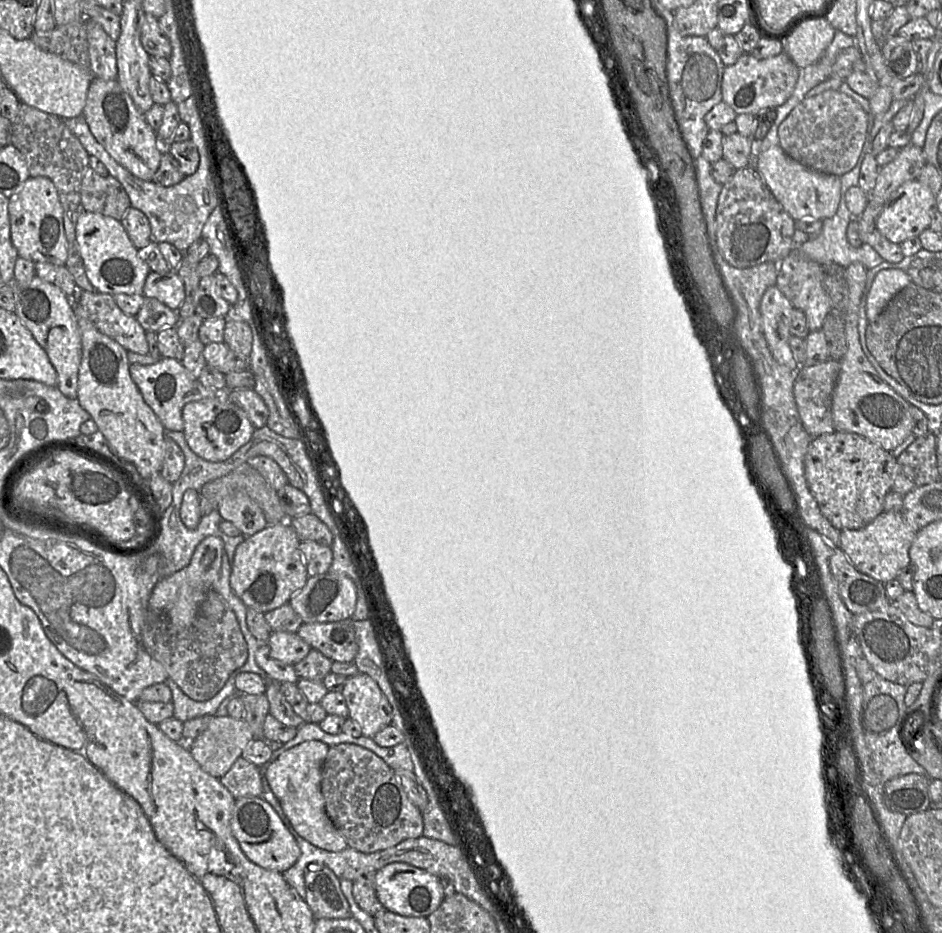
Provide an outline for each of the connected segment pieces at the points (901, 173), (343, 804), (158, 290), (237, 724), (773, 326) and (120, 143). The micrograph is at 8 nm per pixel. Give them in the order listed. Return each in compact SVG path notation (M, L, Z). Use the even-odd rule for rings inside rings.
M913 144L902 148L892 162L880 167L876 185L868 194L868 201L884 205L900 186L918 179L925 164L923 148Z
M343 743L331 746L325 758L322 767L321 791L325 801L326 812L333 822L336 829L344 837L347 846L362 853L373 853L393 847L406 839L413 839L423 836L423 816L422 811L417 808L408 798L400 781L392 770L380 757L375 755L370 750L360 747L355 744Z
M175 271L165 274L150 272L143 286L144 297L154 298L177 311L185 299L184 284Z
M213 716L207 728L193 741L187 742L190 742L189 751L200 767L219 779L254 739L243 719Z
M776 285L765 291L760 306L764 334L774 358L780 364L798 368L789 343L793 308Z
M93 78L82 116L97 142L117 163L142 180L152 180L162 155L160 140L117 80Z

